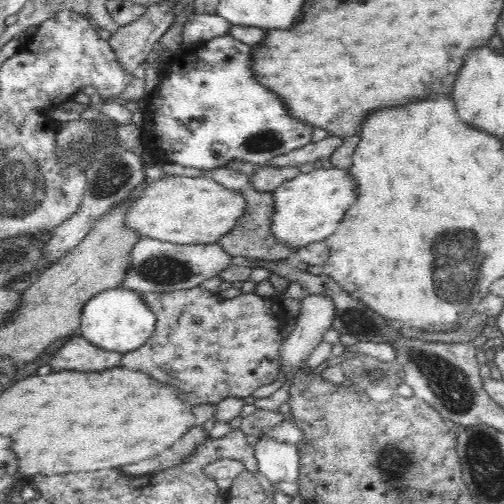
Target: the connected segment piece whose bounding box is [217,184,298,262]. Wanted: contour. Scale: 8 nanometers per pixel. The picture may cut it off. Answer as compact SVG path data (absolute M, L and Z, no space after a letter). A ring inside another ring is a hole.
M248 184L241 191L246 201L245 211L237 220L236 226L227 232L217 243L231 257L244 257L254 261L286 260L298 248L290 248L280 242L271 233L271 216L273 213L274 197L270 192L259 192Z

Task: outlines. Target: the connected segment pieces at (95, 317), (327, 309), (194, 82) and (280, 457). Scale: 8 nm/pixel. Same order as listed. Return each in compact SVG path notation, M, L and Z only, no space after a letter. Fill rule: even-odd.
M124 287L111 288L96 293L84 305L80 334L90 343L122 354L140 348L156 328L156 315L144 303L139 291Z
M321 294L312 296L306 295L301 300L301 309L299 316L292 321L292 325L288 328L287 335L283 340L280 351L279 372L285 372L286 378L298 364L308 360L308 357L324 338L324 332L333 325L335 306L332 300Z
M230 34L215 36L210 40L205 40L199 47L191 48L184 51L177 51L170 56L168 66L160 72L160 81L155 92L149 96L147 106L144 109L147 119L144 121L142 128L144 147L155 157L156 160L175 163L183 167L202 169L203 171L214 170L225 167L228 162L252 162L253 164L268 164L270 160L284 156L288 152L298 150L312 143L312 127L301 120L290 116L287 108L282 104L277 94L264 88L255 78L254 60L251 58L251 47L244 44L241 40L234 38Z
M259 437L253 448L260 472L276 490L293 499L299 493L299 446Z

